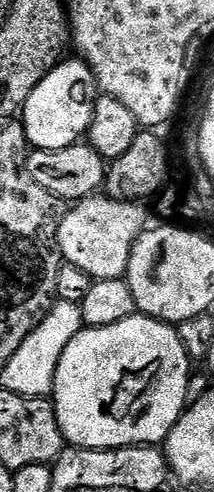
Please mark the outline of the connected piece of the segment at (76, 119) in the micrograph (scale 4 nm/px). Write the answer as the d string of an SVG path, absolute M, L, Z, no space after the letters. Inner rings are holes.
M65 59L30 91L30 99L26 106L26 128L28 144L33 150L65 149L77 144L87 134L92 122L92 112L96 106L98 86L96 77L83 59Z

